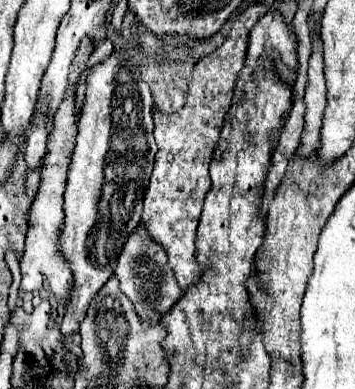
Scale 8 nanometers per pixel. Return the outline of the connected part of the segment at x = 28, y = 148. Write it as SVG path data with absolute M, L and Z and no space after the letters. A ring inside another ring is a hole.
M37 121L37 127L35 127L35 131L29 135L29 139L27 139L27 145L25 145L25 161L27 161L27 165L29 165L29 169L33 169L39 161L41 161L41 157L45 155L45 129L43 129L43 125L41 125L41 121Z

